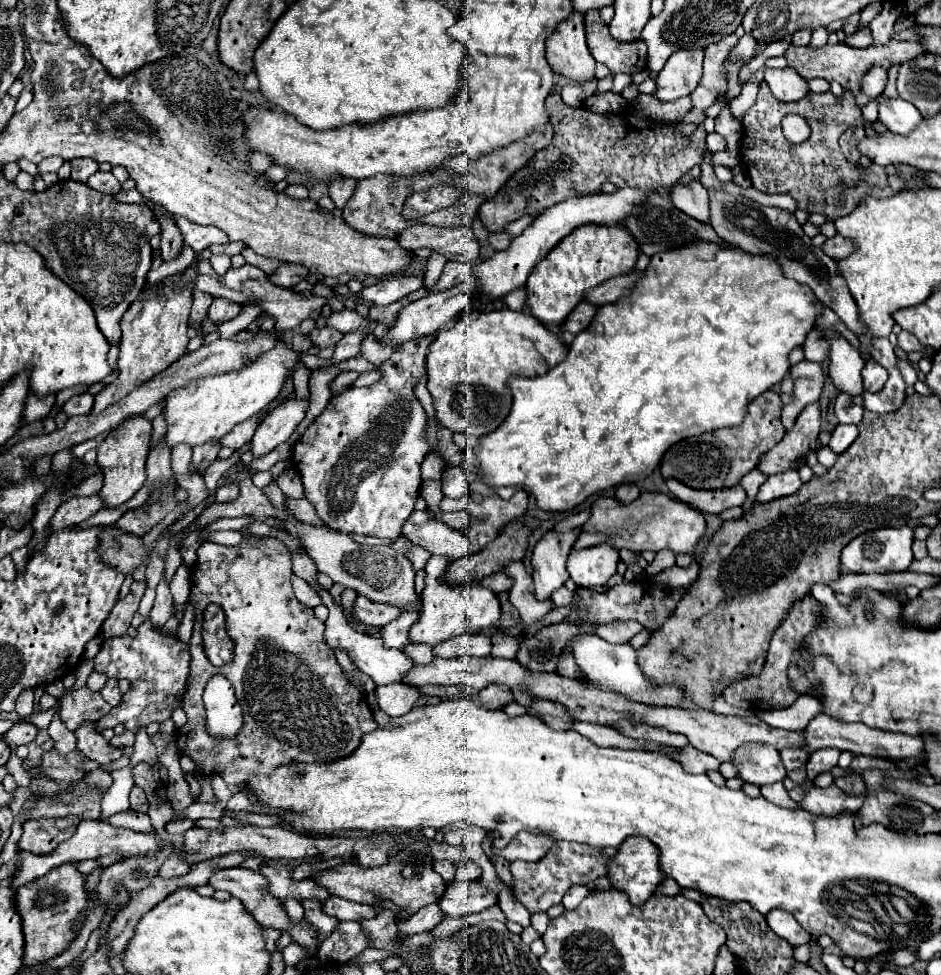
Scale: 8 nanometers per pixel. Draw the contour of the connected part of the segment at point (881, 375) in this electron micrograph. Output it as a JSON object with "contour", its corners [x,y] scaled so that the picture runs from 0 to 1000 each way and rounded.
{"contour":[[[926,367],[921,369],[915,386],[917,386],[917,400],[919,402],[936,402],[936,398],[940,396],[940,392],[945,388],[940,377],[930,373],[930,369],[926,369]]]}

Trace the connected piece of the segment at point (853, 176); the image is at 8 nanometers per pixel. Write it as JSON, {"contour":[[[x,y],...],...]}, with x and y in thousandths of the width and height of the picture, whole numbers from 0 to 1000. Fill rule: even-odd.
{"contour":[[[813,84],[807,86],[807,96],[802,107],[794,113],[790,121],[790,144],[787,144],[787,168],[796,174],[798,189],[817,199],[838,199],[847,205],[849,213],[858,213],[860,217],[875,217],[883,226],[889,226],[913,209],[919,199],[930,203],[951,201],[957,195],[983,191],[979,185],[979,174],[966,172],[962,168],[949,170],[932,170],[926,168],[921,174],[900,166],[892,154],[892,139],[902,129],[919,129],[915,113],[909,109],[909,103],[902,94],[889,103],[883,94],[866,96],[860,94],[849,105],[828,105]],[[838,115],[847,115],[862,127],[862,142],[851,148],[841,148],[830,133],[830,123]]]}

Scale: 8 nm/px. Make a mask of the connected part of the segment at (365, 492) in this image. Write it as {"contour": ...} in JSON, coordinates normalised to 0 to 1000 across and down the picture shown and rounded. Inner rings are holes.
{"contour":[[[450,345],[426,353],[418,361],[418,365],[409,369],[405,390],[388,398],[373,396],[365,404],[354,406],[343,425],[326,439],[326,443],[313,455],[311,474],[320,484],[320,492],[324,488],[324,511],[335,519],[339,531],[350,542],[369,548],[403,552],[426,548],[426,539],[439,525],[443,505],[447,501],[447,474],[458,464],[458,455],[452,451],[452,437],[443,433],[441,439],[441,429],[447,431],[447,427],[452,427],[454,433],[454,425],[445,408],[441,406],[441,396],[452,384],[452,365],[460,349],[462,345]],[[416,441],[426,441],[426,445],[420,447],[416,445]]]}

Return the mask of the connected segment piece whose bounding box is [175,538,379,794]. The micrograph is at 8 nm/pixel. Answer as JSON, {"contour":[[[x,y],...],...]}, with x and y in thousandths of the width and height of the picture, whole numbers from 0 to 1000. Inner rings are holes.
{"contour":[[[265,552],[248,562],[216,556],[214,562],[209,564],[209,581],[203,587],[203,609],[201,609],[209,634],[203,651],[205,675],[203,675],[201,704],[194,714],[194,728],[199,730],[201,741],[188,749],[186,765],[190,775],[201,775],[207,784],[211,782],[216,786],[218,779],[224,782],[224,792],[233,790],[239,796],[243,794],[250,796],[245,798],[250,802],[250,806],[243,806],[245,812],[260,814],[260,810],[265,810],[260,806],[265,806],[267,796],[286,796],[286,792],[292,792],[299,784],[311,784],[311,782],[343,784],[373,775],[379,763],[384,763],[384,755],[388,755],[388,751],[396,751],[403,747],[403,743],[396,738],[396,730],[388,720],[386,712],[369,697],[354,667],[345,661],[343,654],[345,640],[339,634],[335,634],[330,624],[326,624],[313,613],[309,603],[309,589],[311,589],[309,570],[303,558],[292,552],[277,552],[277,554]],[[220,619],[233,619],[237,624],[241,650],[250,658],[250,677],[237,685],[228,685],[216,669],[214,636]],[[228,691],[239,691],[239,695],[243,695],[260,736],[254,755],[231,763],[233,769],[231,773],[226,769],[228,761],[224,759],[224,755],[218,753],[218,722],[214,716],[220,697]]]}

